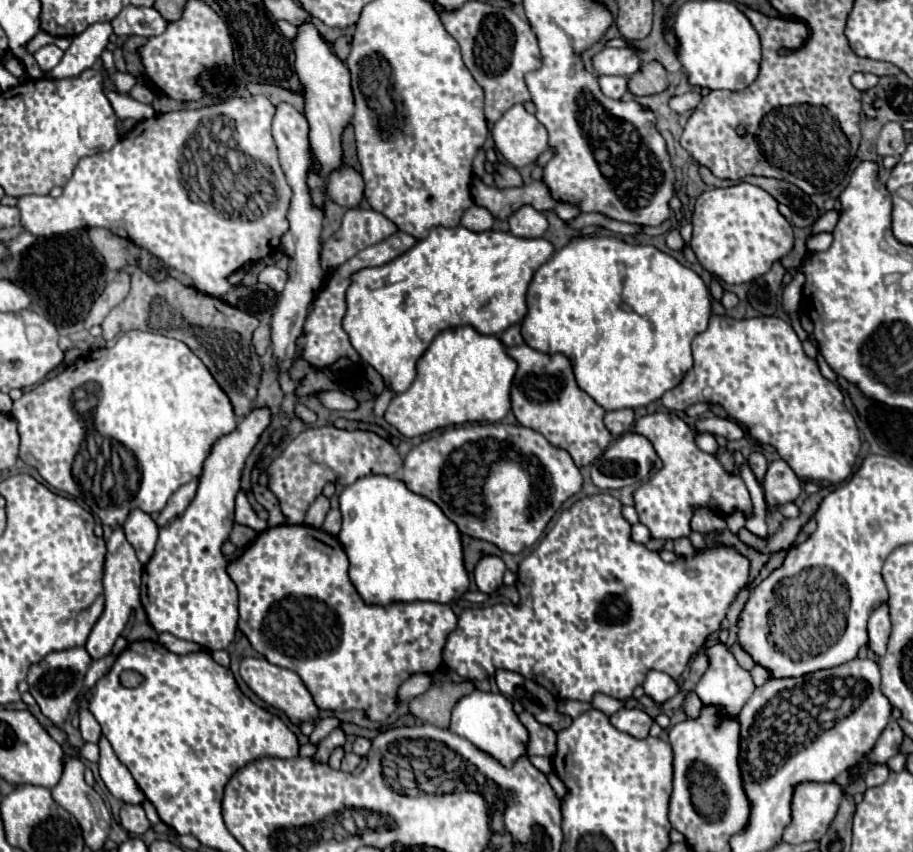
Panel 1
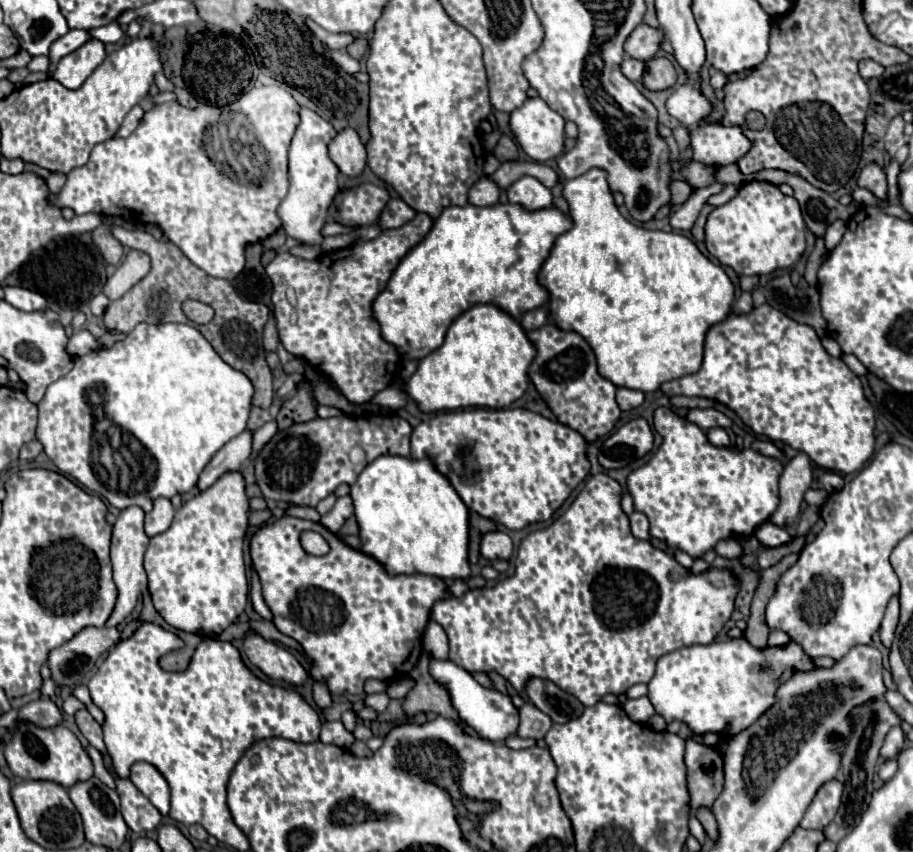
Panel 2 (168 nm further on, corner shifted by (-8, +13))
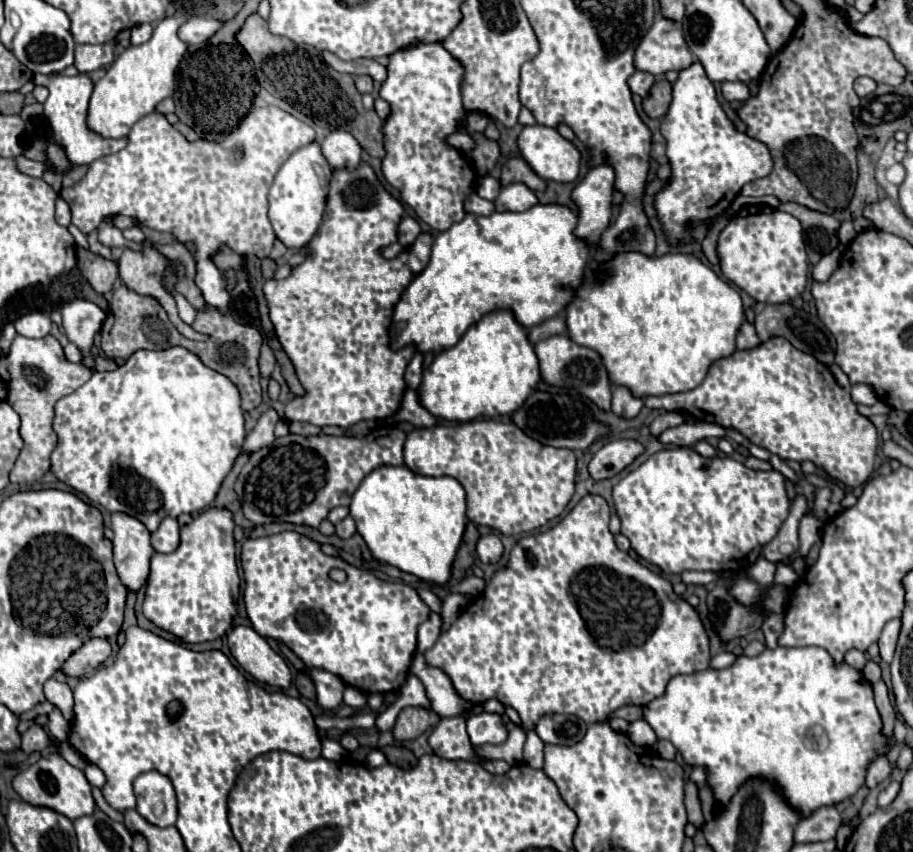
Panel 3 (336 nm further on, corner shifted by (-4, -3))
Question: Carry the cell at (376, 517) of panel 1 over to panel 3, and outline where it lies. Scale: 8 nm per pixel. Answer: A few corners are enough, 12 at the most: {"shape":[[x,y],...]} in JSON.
{"shape":[[378,466],[349,514],[376,560],[448,582],[456,478]]}

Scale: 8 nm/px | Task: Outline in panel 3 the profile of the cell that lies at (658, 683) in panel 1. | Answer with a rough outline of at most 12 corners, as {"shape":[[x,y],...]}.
{"shape":[[824,648],[674,676],[644,720],[718,810],[762,778],[800,816],[892,738]]}

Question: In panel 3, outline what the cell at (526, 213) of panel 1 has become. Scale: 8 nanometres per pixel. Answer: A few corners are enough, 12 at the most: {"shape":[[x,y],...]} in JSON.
{"shape":[[526,184],[502,186],[494,206],[524,212],[538,204]]}

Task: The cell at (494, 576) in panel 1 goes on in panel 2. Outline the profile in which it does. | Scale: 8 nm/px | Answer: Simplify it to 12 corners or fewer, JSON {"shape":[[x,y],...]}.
{"shape":[[504,532],[482,536],[480,554],[488,560],[508,560],[512,540]]}

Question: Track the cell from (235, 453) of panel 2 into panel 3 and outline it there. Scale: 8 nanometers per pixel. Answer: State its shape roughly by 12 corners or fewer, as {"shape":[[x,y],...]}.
{"shape":[[274,408],[260,416],[244,440],[244,452],[274,442],[274,424],[280,420]]}

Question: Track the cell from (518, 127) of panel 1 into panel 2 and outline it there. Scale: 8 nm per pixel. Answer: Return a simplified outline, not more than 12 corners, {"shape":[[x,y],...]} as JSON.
{"shape":[[542,98],[510,114],[510,128],[536,162],[562,152],[564,118]]}

